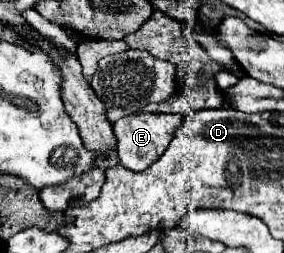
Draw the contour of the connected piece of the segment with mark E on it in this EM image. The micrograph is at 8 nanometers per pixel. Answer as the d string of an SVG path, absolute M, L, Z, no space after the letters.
M136 113L126 119L116 121L116 137L118 137L117 153L120 163L130 171L146 171L170 145L174 129L182 125L182 115L154 115L154 113Z

